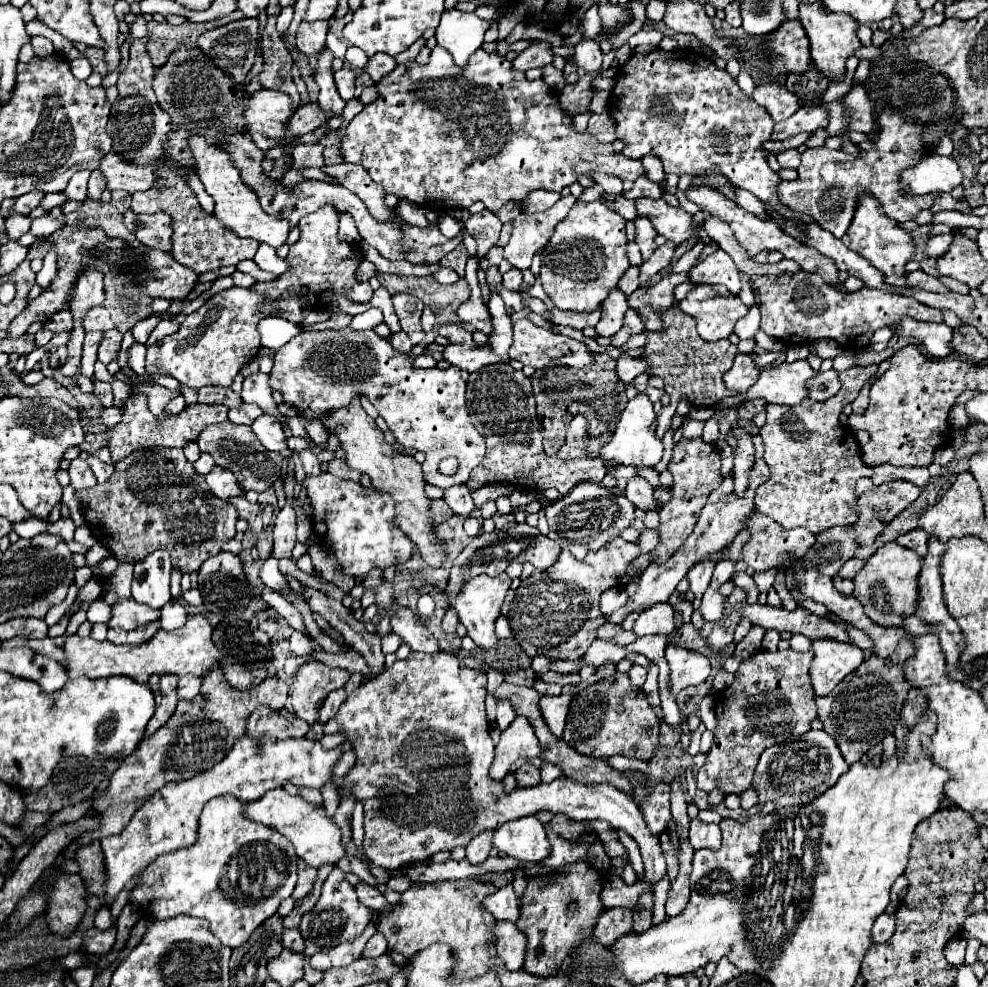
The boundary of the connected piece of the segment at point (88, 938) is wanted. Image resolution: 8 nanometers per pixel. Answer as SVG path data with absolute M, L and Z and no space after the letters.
M111 927L107 931L99 931L99 929L89 929L85 933L85 951L87 953L93 953L93 955L105 955L113 949L115 945L115 935L117 935L117 929Z

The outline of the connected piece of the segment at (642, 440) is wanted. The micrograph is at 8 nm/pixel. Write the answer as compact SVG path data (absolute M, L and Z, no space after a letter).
M639 393L635 399L631 399L625 407L625 411L621 413L621 419L617 423L617 429L613 433L613 437L609 439L607 445L601 447L601 455L609 455L611 461L619 463L619 465L631 465L631 467L655 467L661 461L663 455L663 443L661 439L655 435L655 411L653 403L649 401L647 395Z

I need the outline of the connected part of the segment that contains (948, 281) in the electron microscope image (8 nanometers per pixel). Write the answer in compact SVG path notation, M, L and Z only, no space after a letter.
M940 277L940 281L947 287L949 288L950 291L960 293L962 295L967 295L969 294L969 287L965 285L964 283L961 283L957 280L954 280L949 277Z

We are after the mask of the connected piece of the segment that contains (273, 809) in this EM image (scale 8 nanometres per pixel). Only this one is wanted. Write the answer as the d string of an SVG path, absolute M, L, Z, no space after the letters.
M273 789L261 801L247 803L245 815L261 825L267 825L271 829L277 829L279 833L285 833L289 841L293 841L297 855L313 867L331 863L337 865L341 857L345 857L345 847L341 845L341 829L339 825L325 813L323 805L315 805L305 801L299 795L289 795L285 789Z

